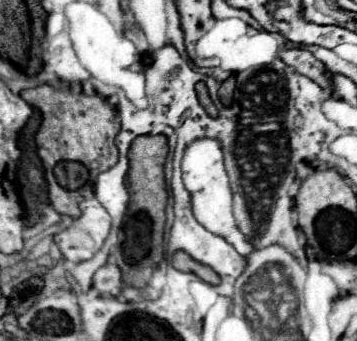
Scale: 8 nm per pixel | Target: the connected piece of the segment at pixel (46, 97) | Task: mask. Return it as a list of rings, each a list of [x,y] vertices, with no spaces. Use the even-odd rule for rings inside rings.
[[[37,86],[37,88],[29,88],[23,90],[19,94],[27,104],[37,106],[43,114],[43,124],[35,136],[35,144],[37,144],[37,154],[45,166],[45,176],[49,182],[49,200],[51,206],[65,216],[79,216],[79,200],[81,194],[79,192],[69,192],[65,188],[61,188],[55,182],[53,176],[53,168],[57,162],[61,160],[75,160],[81,162],[89,172],[91,172],[91,180],[103,172],[109,170],[115,162],[117,162],[117,146],[115,146],[115,136],[121,128],[117,110],[109,106],[107,98],[93,94],[71,94],[71,92],[59,92],[53,86]]]

